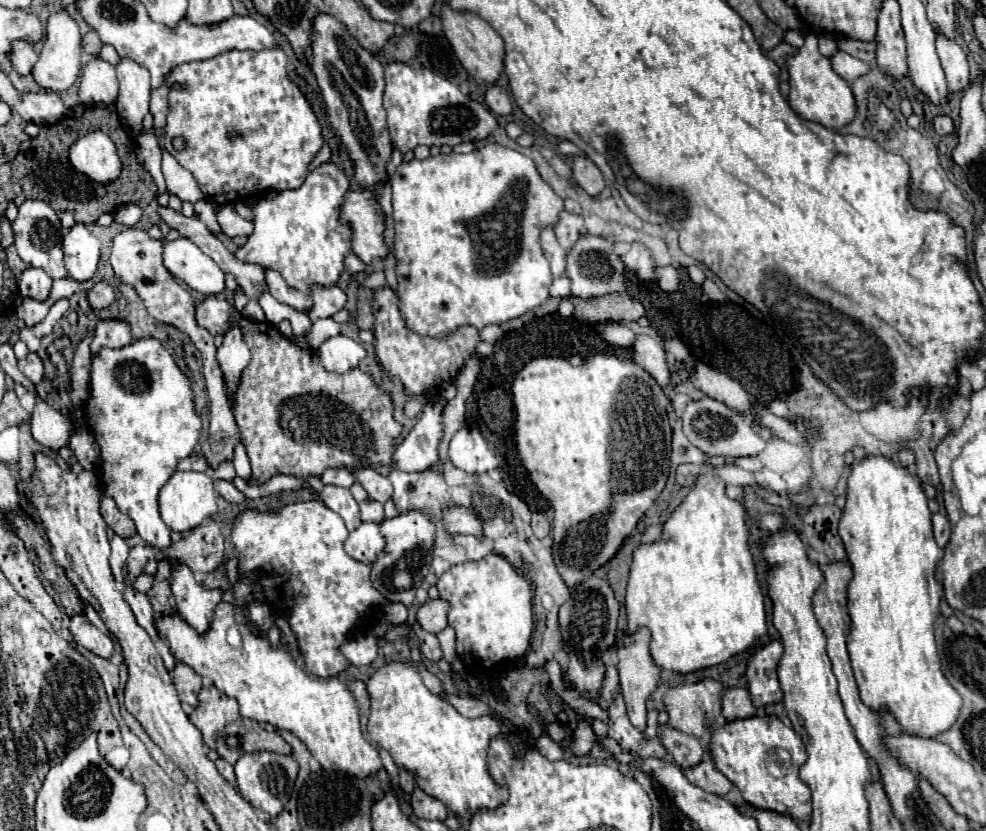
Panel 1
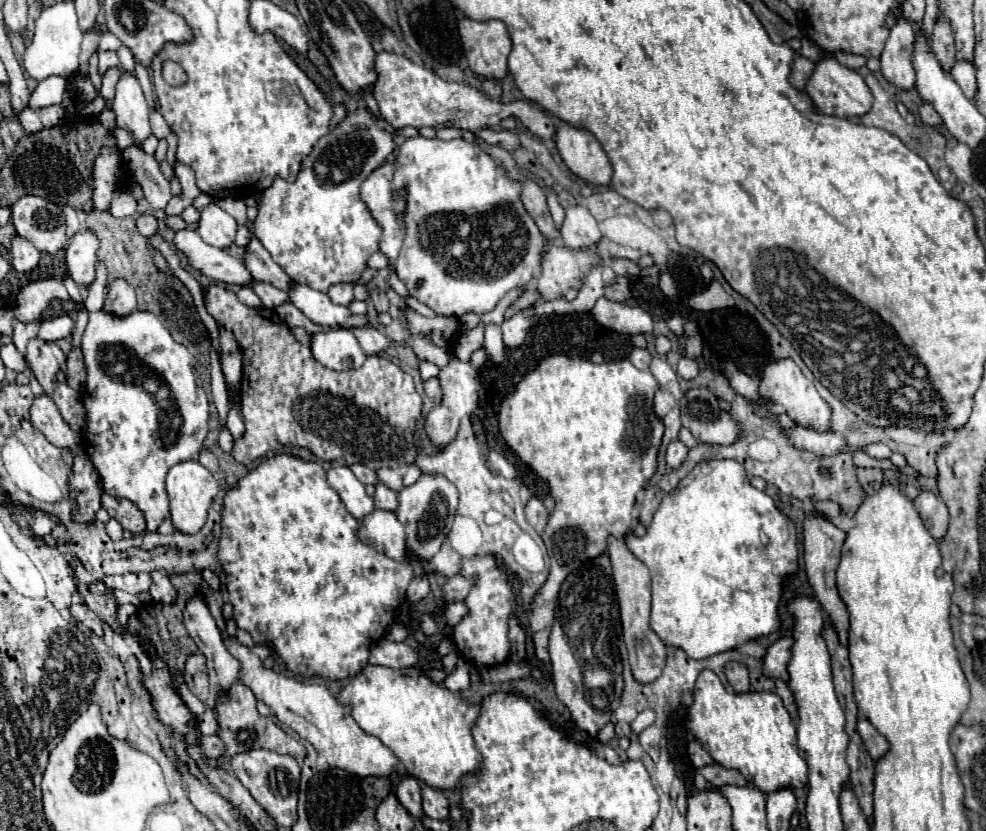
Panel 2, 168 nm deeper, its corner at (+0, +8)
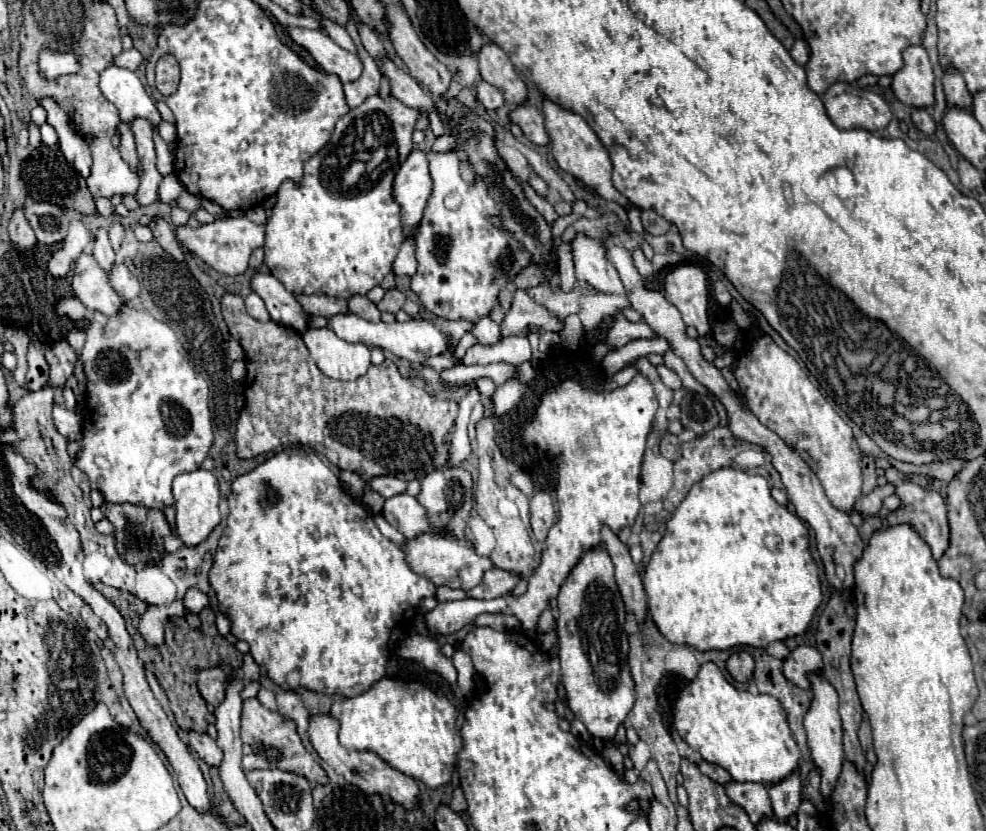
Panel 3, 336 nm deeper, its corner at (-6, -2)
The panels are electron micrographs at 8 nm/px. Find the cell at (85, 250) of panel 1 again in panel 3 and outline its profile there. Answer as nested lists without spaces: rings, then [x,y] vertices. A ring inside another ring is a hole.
[[[83,252],[73,270],[73,292],[75,298],[83,302],[85,308],[97,310],[105,316],[115,316],[125,306],[125,300],[111,288],[105,270],[97,264],[93,254]]]

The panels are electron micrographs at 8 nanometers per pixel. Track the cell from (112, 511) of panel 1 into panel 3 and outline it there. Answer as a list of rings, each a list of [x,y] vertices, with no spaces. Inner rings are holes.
[[[103,502],[101,512],[115,528],[115,532],[113,532],[115,546],[117,546],[117,550],[123,556],[125,562],[129,562],[133,566],[139,566],[139,564],[153,566],[167,554],[165,548],[163,548],[163,538],[169,536],[173,530],[171,530],[171,526],[169,526],[169,522],[167,522],[167,518],[165,518],[165,514],[161,510],[133,506],[133,504]]]

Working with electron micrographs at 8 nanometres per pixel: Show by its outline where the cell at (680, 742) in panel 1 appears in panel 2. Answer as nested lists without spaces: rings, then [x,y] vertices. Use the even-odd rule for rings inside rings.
[[[697,740],[689,742],[689,758],[691,758],[691,764],[693,764],[695,768],[713,764],[713,758],[709,756],[709,752],[707,752],[705,748],[701,748],[701,744],[699,744]]]

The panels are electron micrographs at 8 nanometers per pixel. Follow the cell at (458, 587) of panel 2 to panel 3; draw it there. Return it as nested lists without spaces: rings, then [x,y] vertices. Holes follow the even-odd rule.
[[[495,568],[495,570],[489,570],[485,574],[483,584],[475,586],[467,594],[471,598],[497,598],[497,596],[503,596],[503,594],[511,592],[519,584],[519,580],[521,580],[521,574]]]

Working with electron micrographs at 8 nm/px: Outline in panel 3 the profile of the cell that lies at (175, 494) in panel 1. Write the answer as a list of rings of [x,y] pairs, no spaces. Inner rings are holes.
[[[193,470],[179,474],[173,480],[173,494],[175,494],[175,508],[177,508],[177,534],[185,542],[185,546],[201,544],[213,528],[221,522],[219,514],[219,482],[213,472],[209,470]]]

